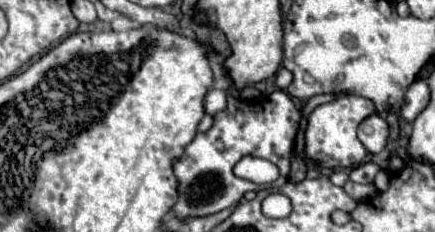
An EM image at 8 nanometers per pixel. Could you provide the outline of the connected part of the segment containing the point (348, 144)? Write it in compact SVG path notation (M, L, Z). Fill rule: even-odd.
M350 94L346 98L338 98L334 102L328 102L328 104L322 104L322 106L316 106L312 110L312 114L308 116L306 154L312 160L318 160L320 166L324 166L324 168L358 166L368 152L362 146L362 142L356 138L356 128L364 118L368 118L374 112L376 112L376 108L374 108L372 100L362 98L362 96L354 96L354 94Z

